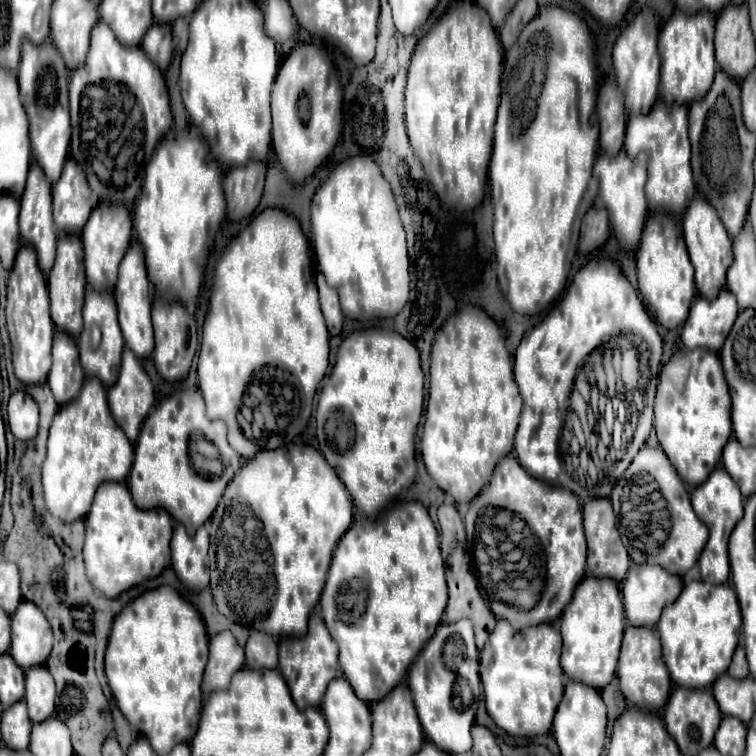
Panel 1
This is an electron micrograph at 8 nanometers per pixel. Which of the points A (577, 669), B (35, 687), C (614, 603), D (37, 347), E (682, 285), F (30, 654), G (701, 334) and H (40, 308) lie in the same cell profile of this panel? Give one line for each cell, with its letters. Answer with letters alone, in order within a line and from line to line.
A C
B
D H
E
F
G

